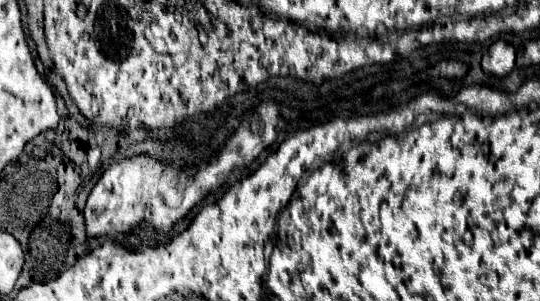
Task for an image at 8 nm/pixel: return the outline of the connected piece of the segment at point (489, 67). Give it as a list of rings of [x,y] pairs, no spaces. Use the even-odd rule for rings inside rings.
[[[496,40],[482,56],[482,68],[486,74],[506,76],[514,68],[514,58],[516,58],[514,46],[504,40]]]

